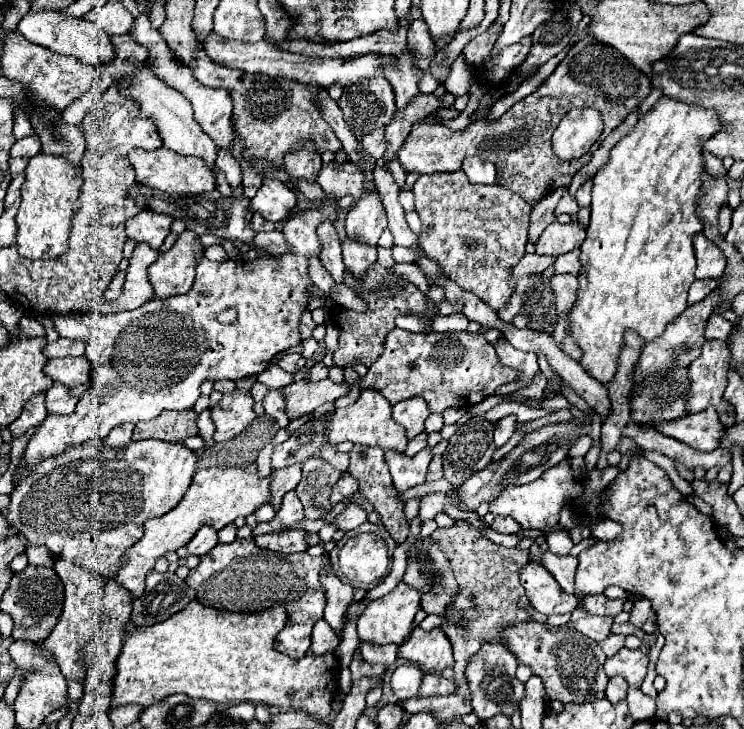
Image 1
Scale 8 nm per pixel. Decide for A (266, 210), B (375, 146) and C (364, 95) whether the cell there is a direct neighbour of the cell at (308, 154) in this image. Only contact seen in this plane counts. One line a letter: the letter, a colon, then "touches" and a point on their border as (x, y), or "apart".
A: touches (292, 188)
B: apart
C: apart

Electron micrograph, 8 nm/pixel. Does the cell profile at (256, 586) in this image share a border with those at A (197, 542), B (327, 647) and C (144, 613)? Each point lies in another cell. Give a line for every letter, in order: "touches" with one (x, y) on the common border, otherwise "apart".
A: touches (209, 551)
B: touches (311, 633)
C: touches (191, 587)

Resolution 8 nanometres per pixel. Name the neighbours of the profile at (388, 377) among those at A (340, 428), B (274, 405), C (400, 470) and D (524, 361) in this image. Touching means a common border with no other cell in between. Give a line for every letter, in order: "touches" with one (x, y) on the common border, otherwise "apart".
A: touches (380, 393)
B: apart
C: apart
D: touches (503, 363)

